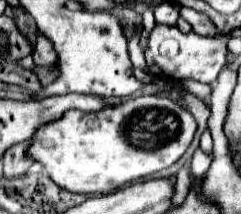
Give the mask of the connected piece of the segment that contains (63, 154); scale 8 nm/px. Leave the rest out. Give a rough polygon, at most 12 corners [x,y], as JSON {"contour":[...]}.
{"contour":[[144,94],[66,112],[26,156],[68,192],[106,194],[174,164],[196,122]]}

